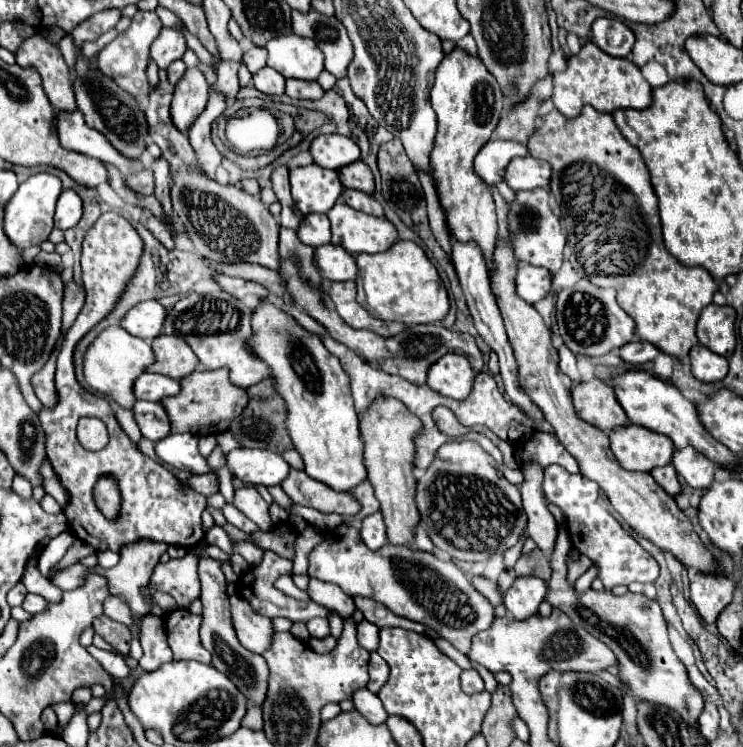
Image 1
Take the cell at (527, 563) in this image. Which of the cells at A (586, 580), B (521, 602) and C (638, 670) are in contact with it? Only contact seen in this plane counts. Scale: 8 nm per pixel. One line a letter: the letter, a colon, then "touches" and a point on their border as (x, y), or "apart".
A: apart
B: touches (532, 576)
C: touches (550, 567)

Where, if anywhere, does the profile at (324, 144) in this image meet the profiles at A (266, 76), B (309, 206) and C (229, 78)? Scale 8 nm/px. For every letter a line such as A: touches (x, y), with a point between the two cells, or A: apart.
A: apart
B: touches (323, 167)
C: apart

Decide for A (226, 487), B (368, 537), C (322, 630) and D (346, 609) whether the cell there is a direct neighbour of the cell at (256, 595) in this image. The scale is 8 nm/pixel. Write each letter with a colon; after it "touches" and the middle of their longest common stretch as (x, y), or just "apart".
A: apart
B: apart
C: touches (316, 617)
D: touches (319, 604)

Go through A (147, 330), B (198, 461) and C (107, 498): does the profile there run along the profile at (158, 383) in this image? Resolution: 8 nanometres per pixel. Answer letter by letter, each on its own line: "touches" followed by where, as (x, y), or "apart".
A: apart
B: apart
C: apart

